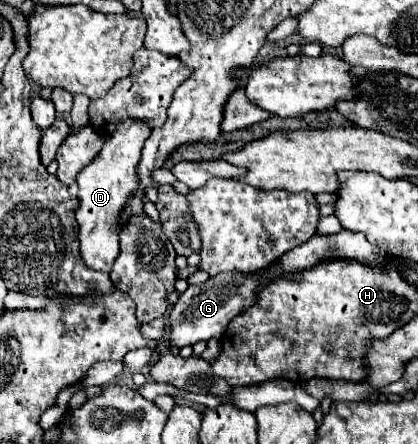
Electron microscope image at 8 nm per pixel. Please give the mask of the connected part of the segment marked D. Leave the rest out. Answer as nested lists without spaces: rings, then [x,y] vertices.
[[[126,119],[118,129],[104,141],[100,153],[78,173],[80,185],[80,207],[76,211],[76,221],[80,225],[80,251],[88,267],[96,271],[110,273],[114,259],[118,257],[118,235],[122,231],[120,211],[128,203],[132,191],[138,187],[136,165],[140,161],[140,151],[144,141],[150,137],[150,127],[138,119]]]

